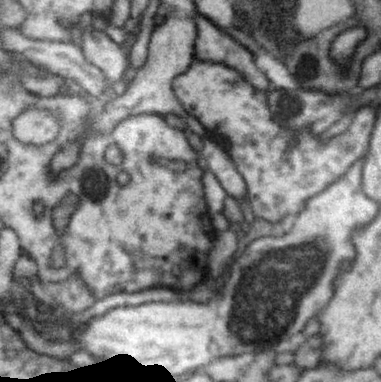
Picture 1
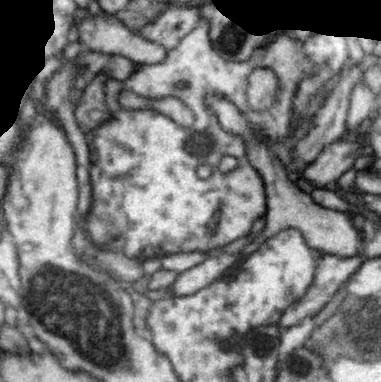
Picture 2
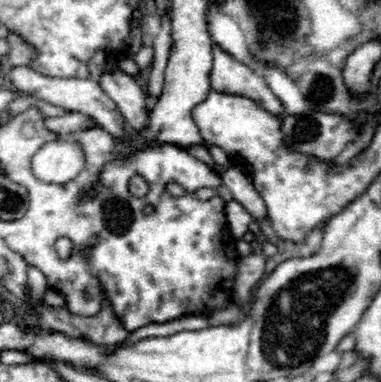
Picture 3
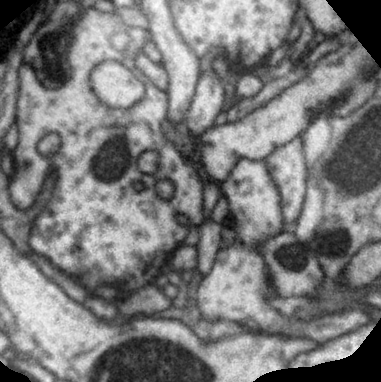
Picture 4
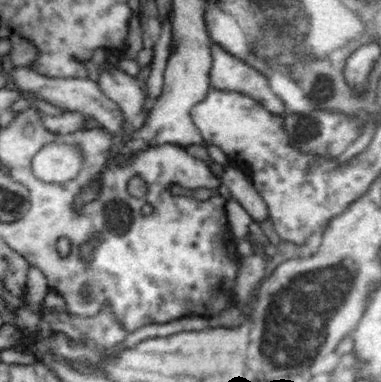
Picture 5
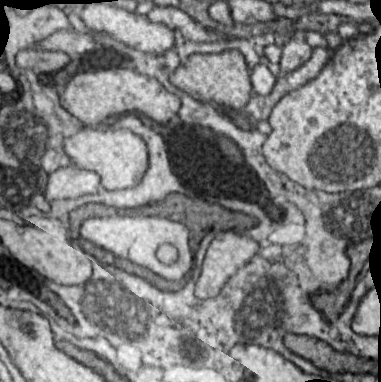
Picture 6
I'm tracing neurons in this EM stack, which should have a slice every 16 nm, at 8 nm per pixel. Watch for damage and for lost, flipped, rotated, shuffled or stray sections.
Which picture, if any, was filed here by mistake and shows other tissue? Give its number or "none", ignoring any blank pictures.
6

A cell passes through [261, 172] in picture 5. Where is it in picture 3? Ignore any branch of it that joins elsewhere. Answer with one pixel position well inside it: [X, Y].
[302, 193]

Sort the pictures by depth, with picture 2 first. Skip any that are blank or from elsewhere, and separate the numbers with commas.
2, 1, 5, 3, 4

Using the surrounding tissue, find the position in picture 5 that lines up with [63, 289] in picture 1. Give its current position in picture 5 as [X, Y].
[93, 325]

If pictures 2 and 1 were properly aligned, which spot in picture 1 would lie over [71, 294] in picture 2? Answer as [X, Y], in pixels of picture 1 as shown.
[255, 300]

